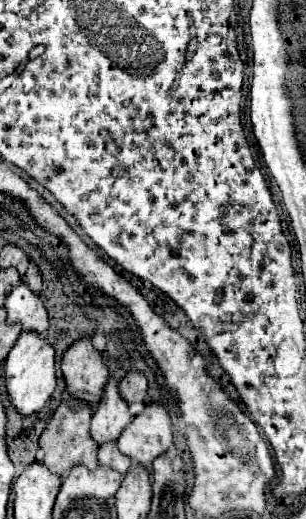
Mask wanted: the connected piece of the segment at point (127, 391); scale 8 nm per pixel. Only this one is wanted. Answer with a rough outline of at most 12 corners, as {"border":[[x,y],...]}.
{"border":[[130,372],[118,384],[126,404],[144,402],[146,376]]}

